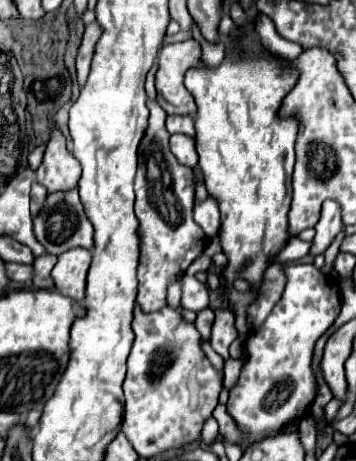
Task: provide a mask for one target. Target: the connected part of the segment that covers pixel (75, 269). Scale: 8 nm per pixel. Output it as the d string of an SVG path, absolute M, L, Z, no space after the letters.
M71 249L65 251L57 265L53 267L53 283L55 289L71 297L75 303L85 299L85 279L91 265L91 251L89 249Z

